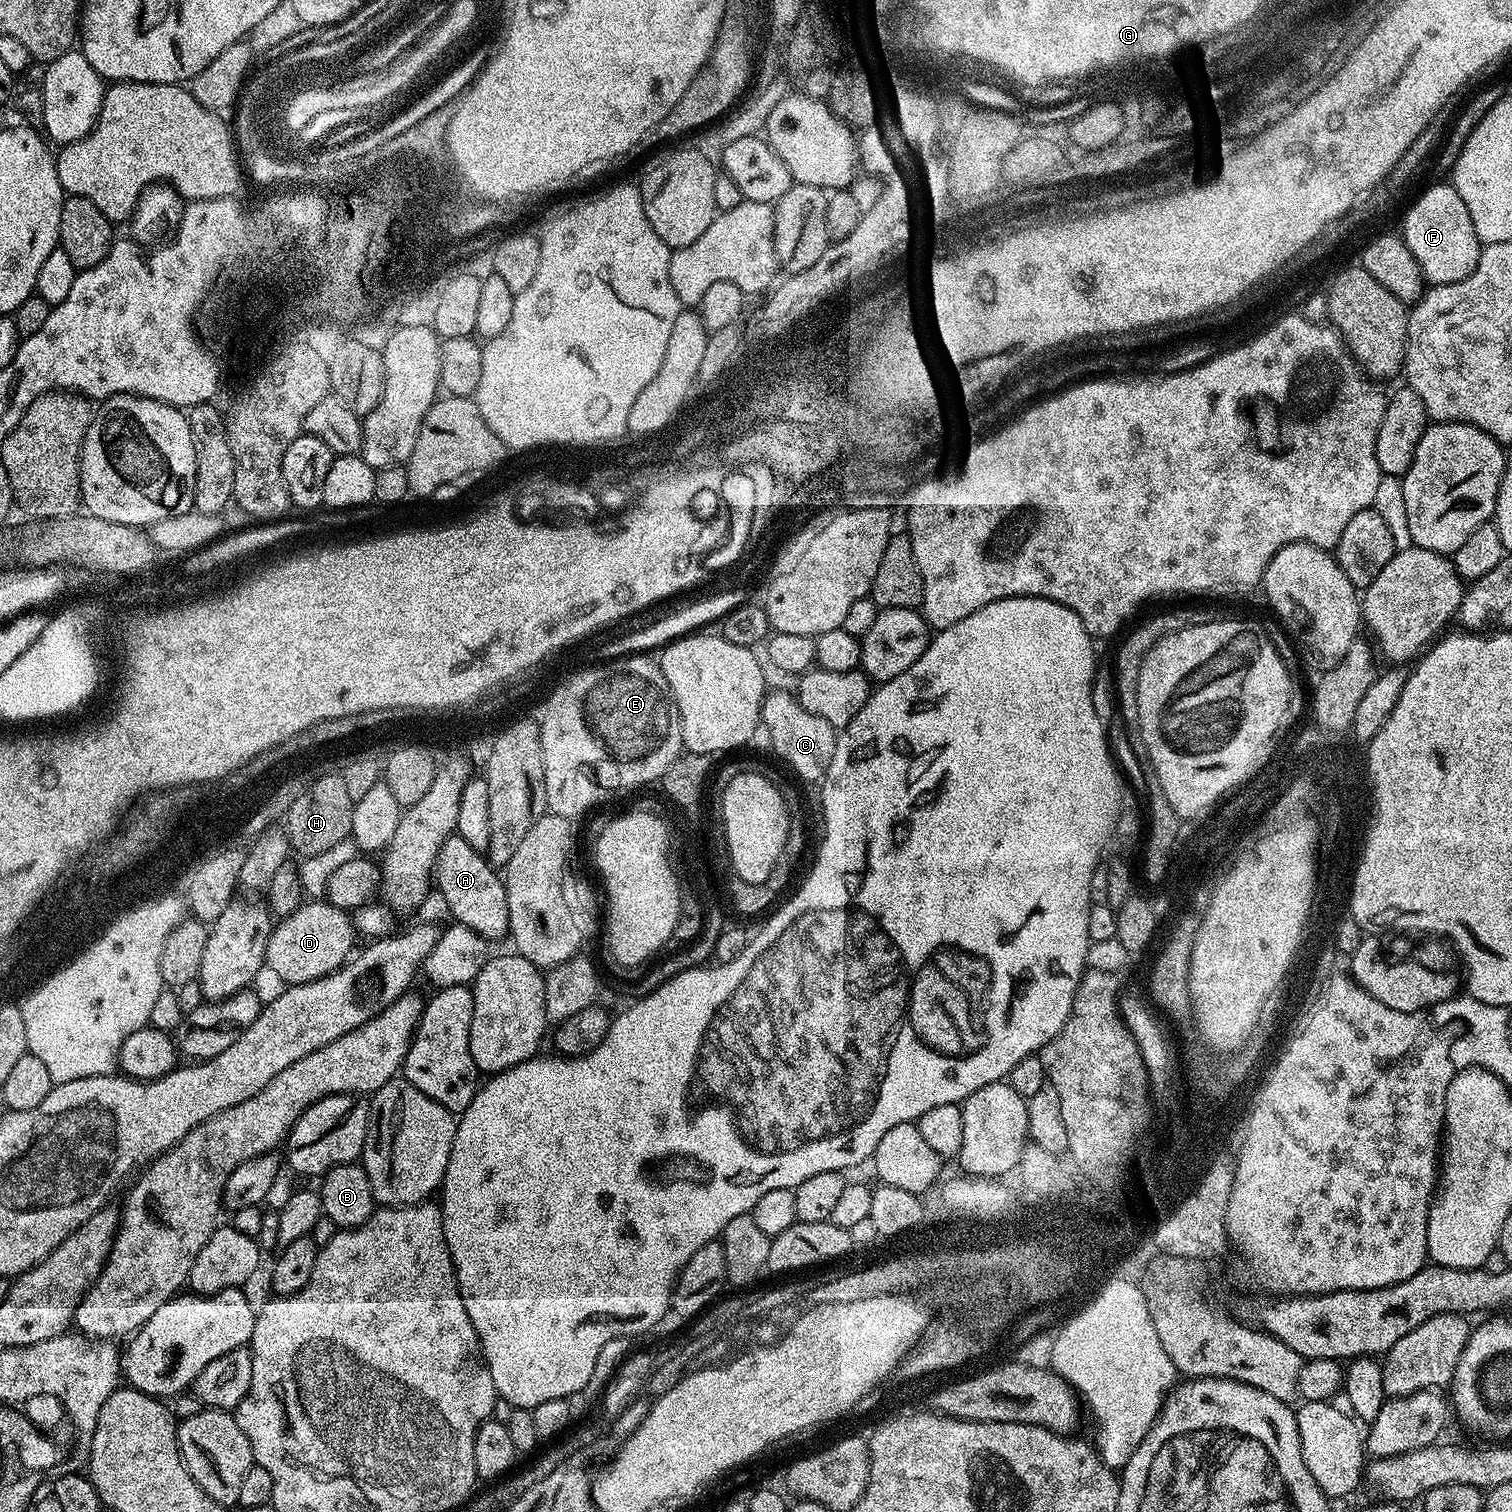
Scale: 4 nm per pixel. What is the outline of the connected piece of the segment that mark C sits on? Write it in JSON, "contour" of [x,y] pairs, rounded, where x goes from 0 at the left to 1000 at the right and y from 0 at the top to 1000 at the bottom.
{"contour":[[[507,458],[503,468],[503,478],[497,485],[495,495],[511,497],[519,503],[530,515],[544,517],[554,492],[554,482],[545,475],[536,472],[524,458]]]}

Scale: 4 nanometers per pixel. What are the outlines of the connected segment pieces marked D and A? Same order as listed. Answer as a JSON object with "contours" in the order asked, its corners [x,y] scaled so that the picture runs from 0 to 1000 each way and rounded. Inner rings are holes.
{"contours":[[[[206,594],[181,613],[175,627],[175,637],[177,642],[188,648],[188,651],[208,649],[228,640],[236,626],[235,623],[237,618],[232,605],[214,595]]],[[[301,552],[295,554],[288,568],[287,585],[295,594],[296,605],[301,610],[308,612],[323,623],[337,618],[337,602],[331,577],[323,571],[321,564],[312,561],[308,554]]]]}

